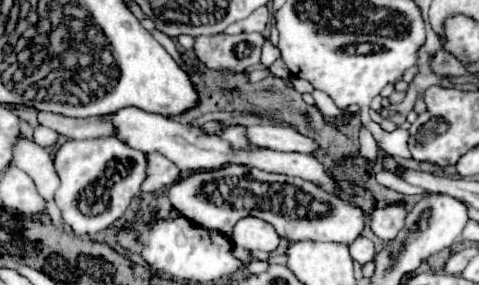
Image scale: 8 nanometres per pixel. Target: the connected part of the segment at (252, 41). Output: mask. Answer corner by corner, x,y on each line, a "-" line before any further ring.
258,32
250,34
214,34
198,36
194,40
194,52
200,62
210,70
222,70
228,74
240,74
260,64
260,48
264,36

